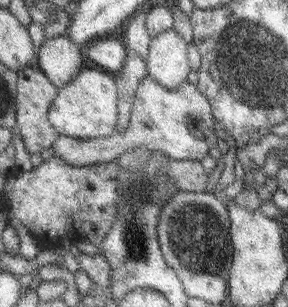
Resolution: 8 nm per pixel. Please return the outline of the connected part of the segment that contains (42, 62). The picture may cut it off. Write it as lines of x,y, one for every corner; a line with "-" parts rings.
67,36
44,39
35,57
39,68
56,88
73,79
81,67
81,49

